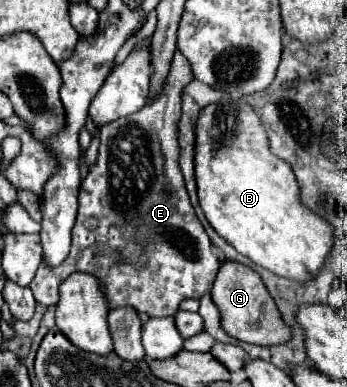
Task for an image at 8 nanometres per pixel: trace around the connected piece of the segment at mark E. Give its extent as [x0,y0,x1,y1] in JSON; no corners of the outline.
[30,50,222,316]

